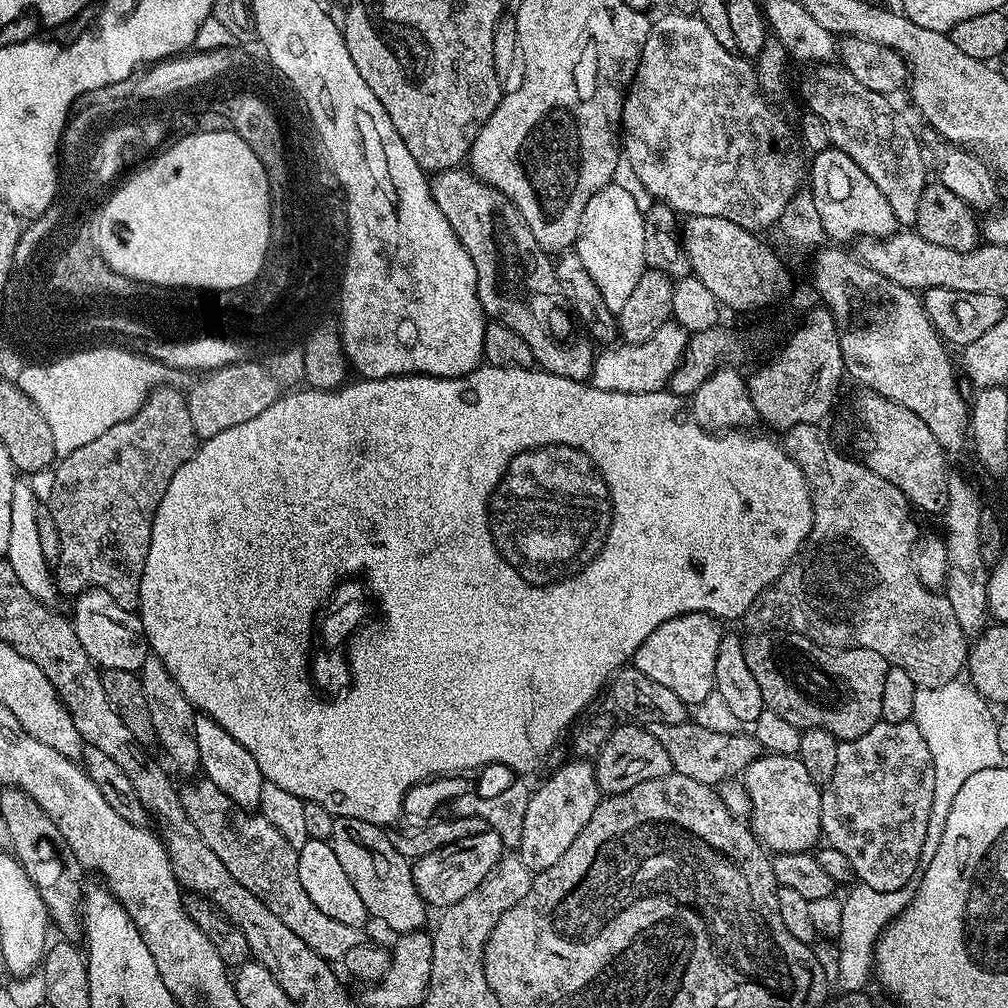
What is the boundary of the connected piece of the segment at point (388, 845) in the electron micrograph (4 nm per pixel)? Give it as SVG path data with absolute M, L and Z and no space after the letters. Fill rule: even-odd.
M337 816L330 843L373 921L381 920L395 934L419 932L425 927L430 908L414 884L413 865L394 850L391 835L381 825L362 822L362 818Z

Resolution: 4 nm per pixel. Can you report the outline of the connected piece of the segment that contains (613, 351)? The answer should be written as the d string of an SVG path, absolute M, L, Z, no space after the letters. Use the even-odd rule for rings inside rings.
M675 322L658 326L655 334L641 344L621 343L617 346L608 346L597 351L592 361L591 387L598 390L612 392L629 392L642 394L643 392L658 392L667 389L668 379L676 373L684 358L689 345L690 332Z

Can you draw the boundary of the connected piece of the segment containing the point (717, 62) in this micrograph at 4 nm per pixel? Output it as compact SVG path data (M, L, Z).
M675 10L669 11L669 13L653 21L650 34L647 35L646 43L640 51L640 65L636 76L626 89L624 109L620 119L623 159L630 162L634 174L638 174L638 182L642 182L649 197L653 201L665 201L675 213L683 214L685 217L730 218L730 222L738 222L738 226L742 226L746 230L757 234L763 233L763 228L768 228L771 224L772 227L779 225L780 216L786 210L790 198L794 198L797 192L801 191L803 184L800 183L803 180L805 183L806 180L806 160L800 157L801 149L794 139L793 129L791 132L787 122L772 109L772 104L768 101L771 99L756 80L755 67L745 57L722 46L699 16Z

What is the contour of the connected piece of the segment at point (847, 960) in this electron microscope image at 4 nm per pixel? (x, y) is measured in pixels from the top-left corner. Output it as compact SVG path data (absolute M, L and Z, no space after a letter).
M857 883L847 889L848 896L843 897L842 926L838 937L840 953L838 954L838 974L835 983L840 992L863 992L874 976L874 953L878 938L884 927L896 919L902 910L912 901L911 887L898 890L874 890Z

